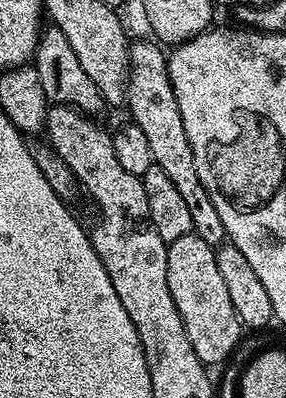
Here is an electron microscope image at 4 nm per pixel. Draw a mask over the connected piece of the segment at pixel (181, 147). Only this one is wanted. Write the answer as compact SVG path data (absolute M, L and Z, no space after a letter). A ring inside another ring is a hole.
M135 42L130 48L130 75L126 78L126 103L130 107L129 118L146 134L154 166L164 169L164 173L176 185L176 190L184 197L188 205L188 213L192 216L193 234L200 237L200 241L208 241L208 245L215 249L227 242L224 221L220 221L220 213L216 213L216 205L212 205L212 197L208 197L208 189L200 185L200 176L196 173L196 157L192 157L192 145L188 145L188 133L184 133L184 121L180 117L180 105L176 105L176 93L168 73L166 64L168 55L157 42L150 43Z

